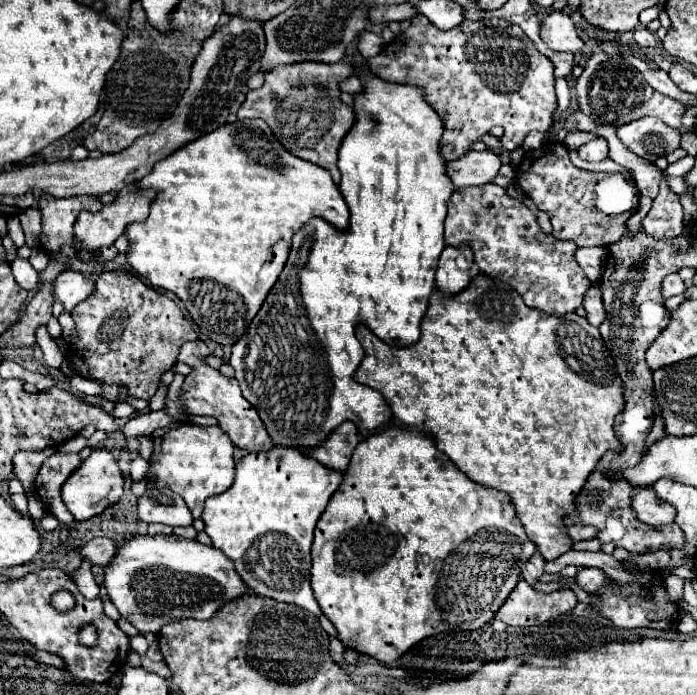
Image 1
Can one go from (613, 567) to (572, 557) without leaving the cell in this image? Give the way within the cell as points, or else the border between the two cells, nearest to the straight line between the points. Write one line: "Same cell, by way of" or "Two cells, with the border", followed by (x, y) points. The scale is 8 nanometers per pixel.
Same cell, by way of (594, 558)

